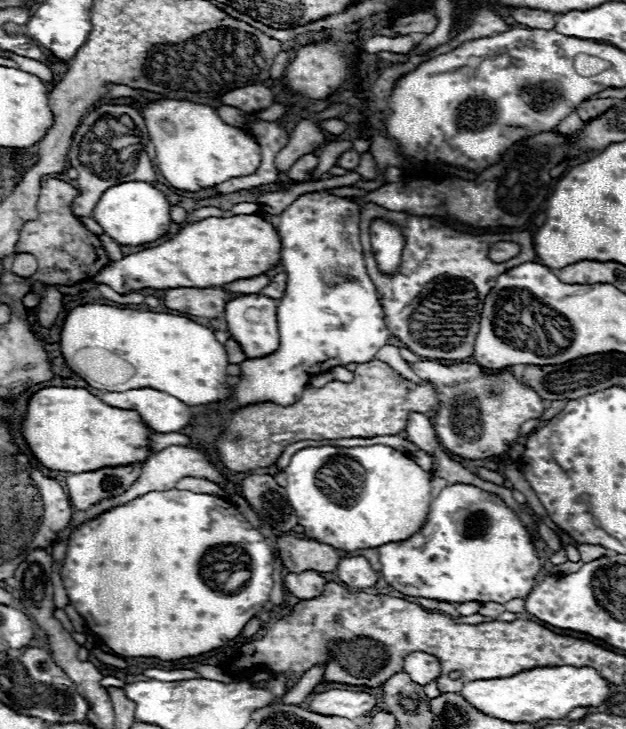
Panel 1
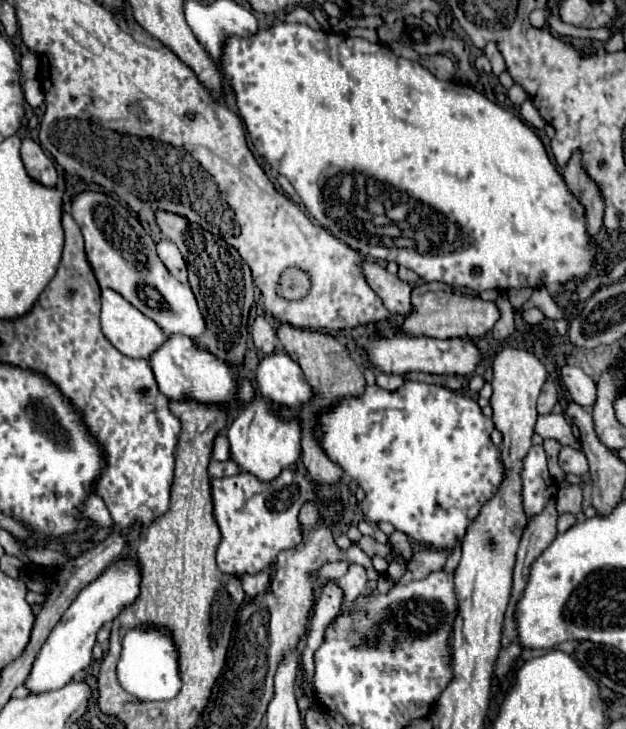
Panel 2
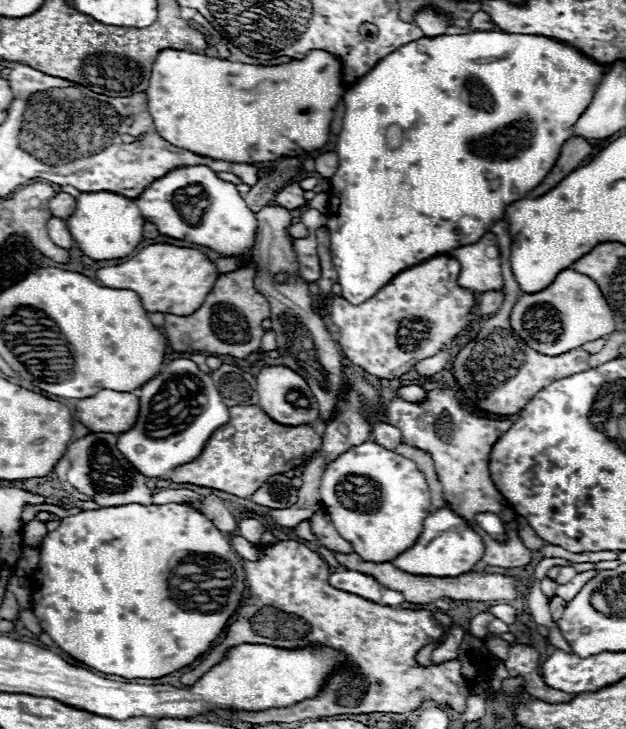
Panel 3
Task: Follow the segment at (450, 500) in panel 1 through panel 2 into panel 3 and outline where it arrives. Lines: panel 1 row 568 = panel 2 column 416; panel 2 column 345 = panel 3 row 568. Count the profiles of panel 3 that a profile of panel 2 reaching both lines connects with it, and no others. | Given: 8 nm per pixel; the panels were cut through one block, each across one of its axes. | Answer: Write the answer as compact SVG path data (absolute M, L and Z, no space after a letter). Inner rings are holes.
M450 508L432 512L422 526L422 532L412 548L402 552L398 558L392 560L396 568L404 568L404 572L416 572L420 576L460 576L464 572L470 572L476 562L484 554L484 542L482 538L466 524L464 518L454 514Z

